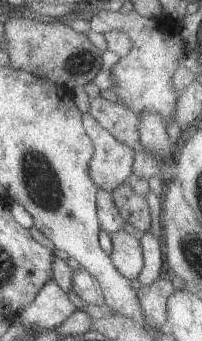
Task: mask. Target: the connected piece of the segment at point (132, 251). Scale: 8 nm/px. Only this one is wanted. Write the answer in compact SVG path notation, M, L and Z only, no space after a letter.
M124 229L111 233L113 245L110 255L111 262L130 282L139 279L141 269L145 264L141 241L136 238L125 232Z

